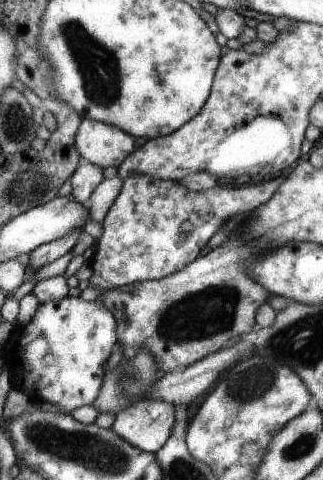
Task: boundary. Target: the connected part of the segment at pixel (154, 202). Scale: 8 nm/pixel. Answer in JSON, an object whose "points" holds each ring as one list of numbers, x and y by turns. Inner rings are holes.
{"points":[[139,174,123,180,120,194,108,209,95,252,89,264,93,270,90,286,102,290,138,281,161,280,196,261,200,250,230,216,248,213,274,197,288,180,288,174,264,179,260,184,240,188,216,185,206,192,190,192,182,183]]}

